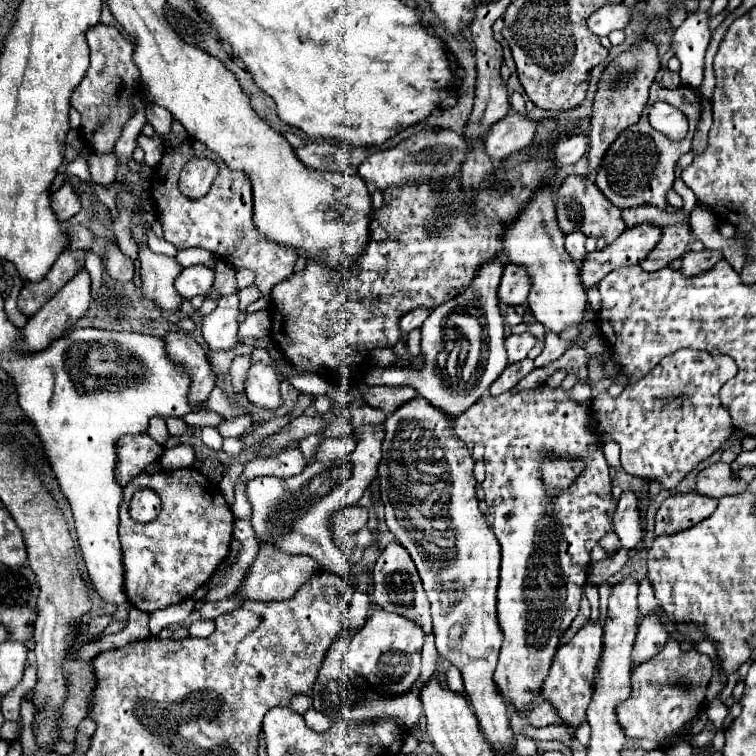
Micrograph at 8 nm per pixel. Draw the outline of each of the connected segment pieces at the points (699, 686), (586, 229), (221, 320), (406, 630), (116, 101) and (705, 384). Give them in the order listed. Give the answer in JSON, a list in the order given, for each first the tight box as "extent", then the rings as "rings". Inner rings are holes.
[{"extent":[616,636,712,746],"rings":[[[670,636],[656,656],[632,670],[632,694],[616,706],[620,728],[628,738],[648,738],[660,746],[680,742],[686,732],[686,724],[702,712],[710,678],[712,660],[696,648],[684,650],[682,644]]]},{"extent":[556,174,627,244],"rings":[[[576,174],[566,176],[566,180],[560,184],[556,194],[556,214],[558,214],[558,224],[562,232],[580,230],[586,236],[596,236],[596,238],[604,236],[608,244],[614,242],[627,229],[620,218],[620,208],[612,206],[612,202],[608,202],[608,198],[600,194],[598,186],[592,180]]]},{"extent":[202,296,240,350],"rings":[[[222,296],[218,300],[216,310],[204,316],[202,320],[202,334],[204,340],[210,348],[214,350],[228,350],[236,344],[236,334],[238,334],[238,316],[240,316],[240,306],[238,306],[238,296]]]},{"extent":[344,610,424,694],"rings":[[[376,610],[364,624],[362,630],[358,630],[344,654],[344,666],[350,670],[362,674],[370,684],[374,684],[376,690],[388,690],[388,694],[400,694],[400,690],[410,690],[412,684],[420,676],[420,654],[422,654],[422,644],[424,644],[424,632],[420,626],[400,614],[392,614],[386,610]]]},{"extent":[70,24,142,154],"rings":[[[96,24],[86,32],[86,40],[90,46],[90,68],[84,80],[72,92],[70,106],[82,116],[82,134],[86,142],[96,154],[104,154],[114,150],[126,122],[136,114],[134,98],[142,90],[142,78],[132,58],[136,46],[124,38],[116,26]]]},{"extent":[592,350,736,488],"rings":[[[678,350],[666,356],[640,382],[628,384],[618,398],[612,398],[608,392],[600,392],[592,406],[594,430],[598,430],[600,436],[602,432],[608,432],[620,444],[620,462],[628,474],[656,478],[664,488],[674,488],[690,470],[696,468],[698,462],[720,450],[720,444],[734,432],[732,420],[718,398],[720,388],[734,376],[736,362],[730,356],[712,356],[702,350]]]}]

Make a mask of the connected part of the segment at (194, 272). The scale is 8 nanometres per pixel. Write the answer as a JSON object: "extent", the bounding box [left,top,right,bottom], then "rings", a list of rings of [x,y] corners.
{"extent":[174,266,214,298],"rings":[[[188,266],[176,278],[174,286],[182,298],[194,298],[198,294],[208,294],[214,284],[214,270],[206,266]]]}

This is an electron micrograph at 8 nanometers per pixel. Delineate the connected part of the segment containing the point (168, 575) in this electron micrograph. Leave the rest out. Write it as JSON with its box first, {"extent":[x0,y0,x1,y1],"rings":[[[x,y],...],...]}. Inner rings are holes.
{"extent":[120,468,234,614],"rings":[[[182,468],[160,470],[156,474],[140,472],[136,478],[132,478],[124,488],[120,502],[120,544],[124,554],[128,598],[132,606],[150,614],[188,600],[200,586],[208,582],[208,578],[228,556],[232,528],[234,516],[218,484],[204,478],[198,470]],[[142,486],[154,488],[162,500],[158,518],[148,524],[140,524],[128,514],[130,498]]]}

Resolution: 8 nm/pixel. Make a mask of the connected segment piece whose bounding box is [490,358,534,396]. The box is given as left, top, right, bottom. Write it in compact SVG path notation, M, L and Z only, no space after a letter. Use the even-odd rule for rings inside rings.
M524 358L520 362L514 362L514 364L508 364L506 370L492 382L490 386L490 394L496 396L496 394L502 394L502 392L508 392L510 388L514 388L526 374L530 374L534 370L534 362L530 358Z

